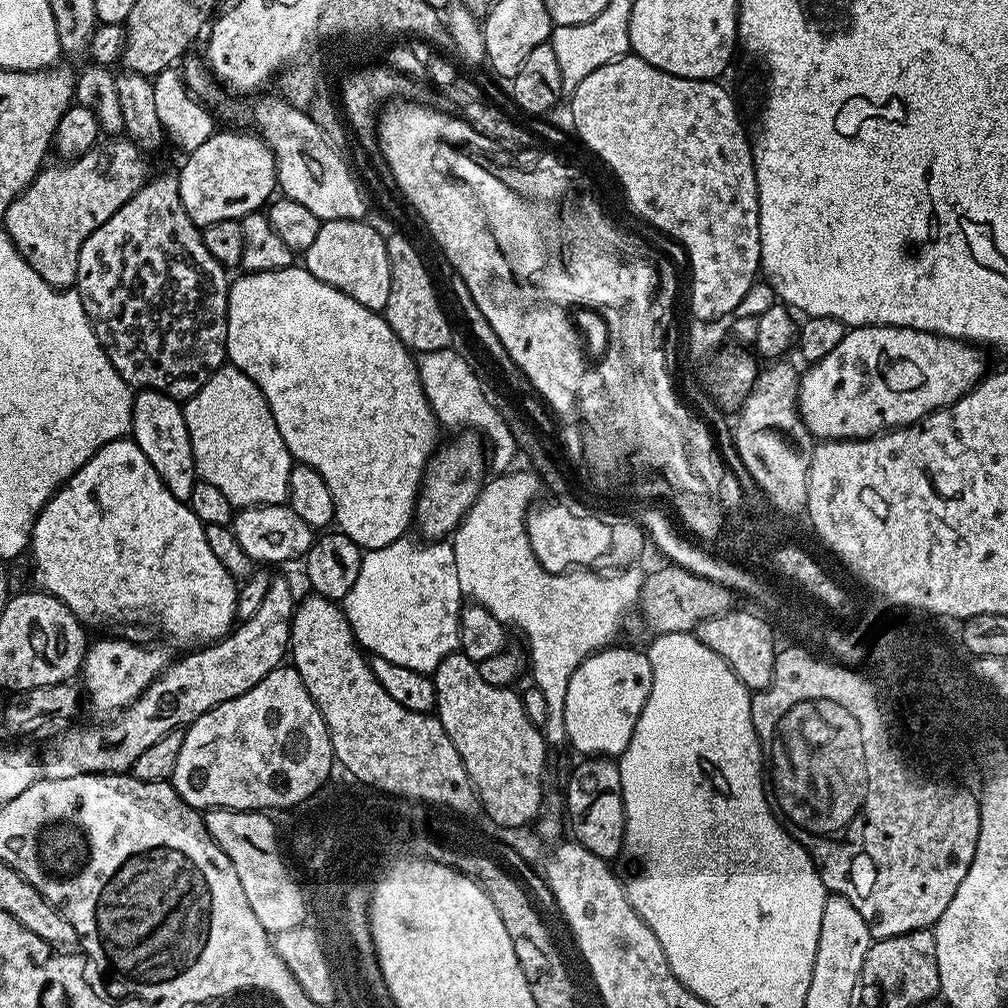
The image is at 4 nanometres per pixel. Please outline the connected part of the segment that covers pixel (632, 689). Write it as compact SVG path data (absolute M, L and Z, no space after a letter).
M616 647L601 648L586 657L566 686L562 727L573 750L584 758L623 756L646 698L650 698L652 671L647 651Z

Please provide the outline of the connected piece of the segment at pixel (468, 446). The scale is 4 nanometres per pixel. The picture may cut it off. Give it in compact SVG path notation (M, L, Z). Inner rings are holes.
M472 430L457 436L460 437L450 441L448 445L445 443L433 455L424 472L424 483L420 485L420 494L416 498L414 517L415 527L417 529L420 527L421 537L444 538L455 533L456 527L460 525L464 515L470 510L470 506L485 483L486 448L481 437Z

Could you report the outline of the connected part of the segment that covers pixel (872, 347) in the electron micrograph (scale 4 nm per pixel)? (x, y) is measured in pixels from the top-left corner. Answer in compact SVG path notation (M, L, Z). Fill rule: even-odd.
M872 324L869 328L845 331L842 342L811 365L800 378L800 393L796 403L804 425L817 441L866 440L869 436L894 428L915 424L931 412L945 408L980 383L985 375L981 349L962 340L952 340L933 332L919 332L913 328L895 328L885 324Z

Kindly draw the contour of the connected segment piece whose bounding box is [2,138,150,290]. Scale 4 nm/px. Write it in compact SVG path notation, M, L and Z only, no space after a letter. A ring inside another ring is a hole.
M105 139L90 151L64 162L68 164L49 163L41 168L28 188L10 202L2 222L3 231L14 242L18 254L51 288L68 290L75 285L82 242L102 222L114 218L116 211L149 179L148 160L144 156L145 149L133 140Z

